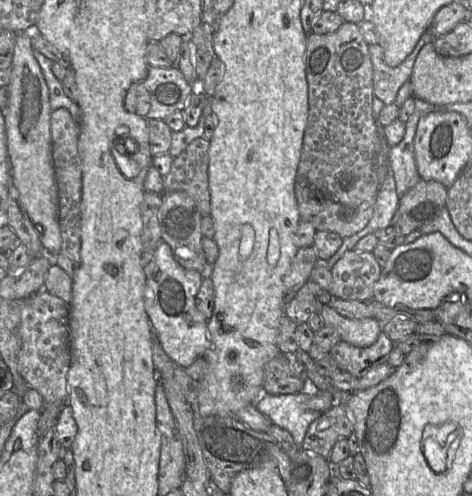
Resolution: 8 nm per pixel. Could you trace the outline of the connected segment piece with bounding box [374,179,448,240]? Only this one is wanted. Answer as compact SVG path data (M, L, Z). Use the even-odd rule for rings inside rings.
M420 179L399 198L399 205L390 223L374 232L378 240L407 236L431 221L446 206L448 188L437 181Z

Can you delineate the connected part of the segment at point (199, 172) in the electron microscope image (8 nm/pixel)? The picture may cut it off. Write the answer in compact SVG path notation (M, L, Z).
M204 137L194 139L174 158L170 172L164 176L164 192L181 191L190 196L201 216L210 215L208 183L210 141Z

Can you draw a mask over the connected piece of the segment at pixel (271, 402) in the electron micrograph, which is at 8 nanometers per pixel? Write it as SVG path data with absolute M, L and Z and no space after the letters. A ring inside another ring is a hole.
M305 387L301 392L285 395L272 395L262 391L261 395L258 396L258 402L250 405L255 405L256 409L267 416L272 424L287 430L292 435L296 445L302 449L302 443L309 425L322 414L306 408L308 398L318 391L321 390L313 390Z

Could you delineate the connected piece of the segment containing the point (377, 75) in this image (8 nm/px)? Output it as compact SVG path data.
M426 31L413 51L396 67L390 67L384 62L384 50L379 44L369 45L373 66L373 96L379 98L385 105L395 103L400 87L410 80L420 50L425 44L434 42L435 38L430 31Z

